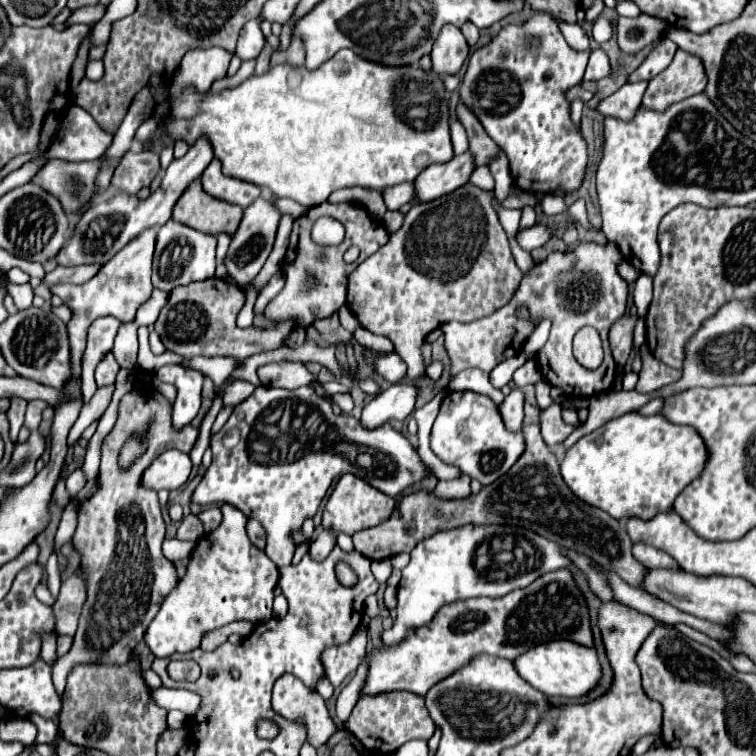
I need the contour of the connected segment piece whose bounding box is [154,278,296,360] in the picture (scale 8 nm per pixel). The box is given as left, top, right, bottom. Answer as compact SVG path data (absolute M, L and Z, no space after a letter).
M210 278L204 282L192 282L192 286L178 286L170 292L168 304L162 308L160 318L154 324L154 330L162 336L162 342L168 350L182 354L184 358L192 356L232 356L236 360L246 360L264 350L282 348L290 332L296 328L294 322L278 322L272 328L238 328L236 316L246 302L244 290L236 284Z

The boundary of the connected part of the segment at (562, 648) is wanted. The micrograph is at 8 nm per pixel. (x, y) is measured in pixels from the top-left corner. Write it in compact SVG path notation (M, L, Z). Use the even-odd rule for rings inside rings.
M552 640L530 648L526 654L514 658L516 672L532 684L536 690L546 696L562 696L562 698L580 698L600 680L600 664L596 652L592 648L580 646L572 640Z

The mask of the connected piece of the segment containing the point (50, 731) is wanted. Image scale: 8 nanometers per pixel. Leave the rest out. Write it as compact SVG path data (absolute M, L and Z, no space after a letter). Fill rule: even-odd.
M32 714L30 720L38 726L38 736L30 746L26 746L26 752L34 750L38 744L50 744L54 740L54 736L56 736L56 724L52 720L46 720L46 718L38 716L38 714Z

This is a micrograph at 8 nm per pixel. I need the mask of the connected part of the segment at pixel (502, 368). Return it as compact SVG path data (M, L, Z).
M520 350L514 358L508 358L508 360L504 360L502 364L498 364L498 366L490 372L490 382L492 382L492 386L500 388L500 386L508 384L508 382L512 380L514 370L516 370L516 368L520 368L526 360L532 360L532 358L534 358L534 354L530 356L530 354L526 354L524 350Z

